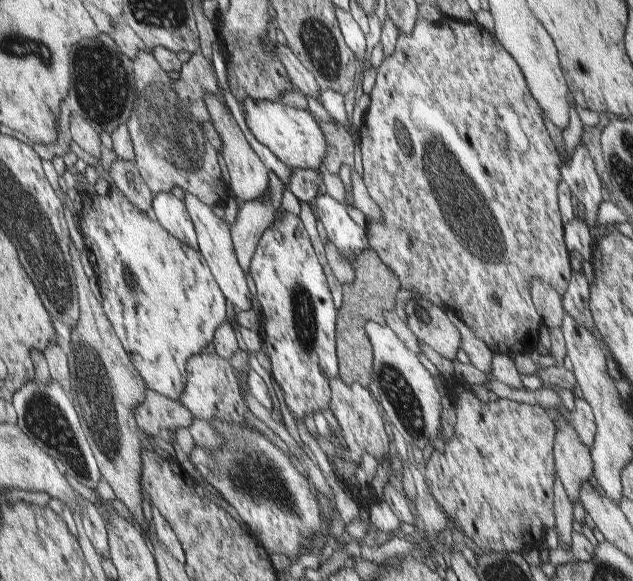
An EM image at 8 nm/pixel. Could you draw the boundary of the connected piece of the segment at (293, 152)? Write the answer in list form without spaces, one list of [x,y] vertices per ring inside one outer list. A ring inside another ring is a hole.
[[[243,98],[240,103],[245,125],[249,133],[264,145],[287,167],[287,169],[310,169],[317,171],[327,149],[325,138],[315,119],[305,109],[293,109],[280,101],[251,100]]]

